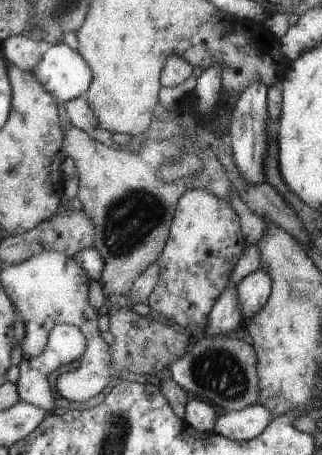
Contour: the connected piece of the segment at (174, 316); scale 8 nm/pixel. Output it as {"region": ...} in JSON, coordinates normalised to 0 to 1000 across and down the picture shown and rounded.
{"region":[[[634,415],[565,424],[534,470],[525,523],[484,571],[494,604],[475,642],[457,651],[469,688],[618,738],[646,712],[661,668],[711,620],[727,582],[761,547],[764,527],[742,508],[739,473],[708,444]]]}

